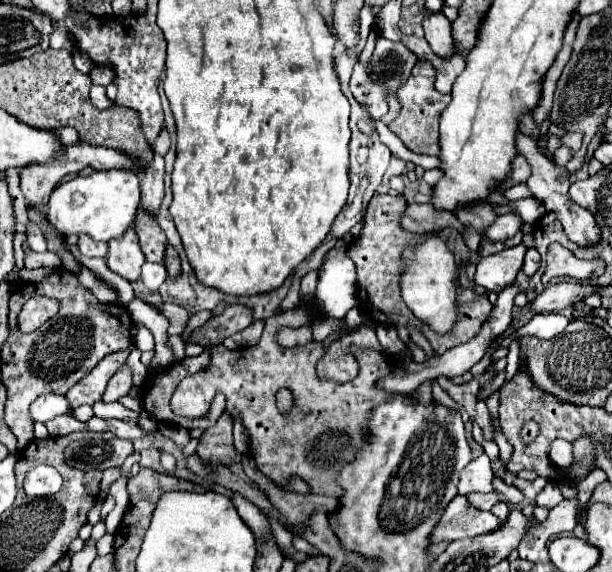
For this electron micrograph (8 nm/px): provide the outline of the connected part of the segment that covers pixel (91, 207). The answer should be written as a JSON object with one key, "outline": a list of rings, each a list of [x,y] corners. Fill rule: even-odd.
{"outline":[[[128,170],[94,172],[92,176],[76,176],[74,180],[56,186],[50,196],[47,216],[64,236],[90,234],[94,240],[110,242],[134,228],[140,196],[140,180],[136,174]]]}

